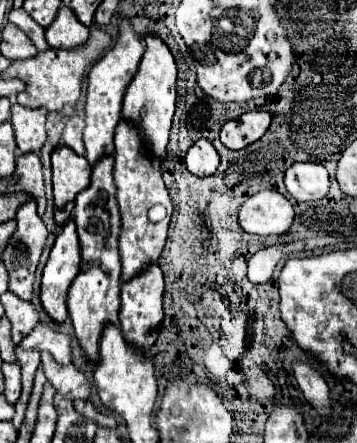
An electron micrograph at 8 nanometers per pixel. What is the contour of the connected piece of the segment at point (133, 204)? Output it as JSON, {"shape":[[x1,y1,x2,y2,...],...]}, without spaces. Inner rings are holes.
{"shape":[[122,121,118,123,114,143,116,143,114,183,118,189,116,197,118,197,118,205,120,205,120,215,122,215,122,231,120,231,122,281,130,281,138,273,142,273,146,265,158,261,164,241,166,241,166,229,168,229,170,215,172,215,172,203,168,197,168,189,162,181,162,175,160,175,158,159,154,159,154,155,150,155,150,151,146,151,146,147,142,147,142,139,138,139,138,131,134,131,134,127,130,127,130,123,122,123],[156,203,166,205,168,215,162,221,152,223,148,219,148,209]]}

